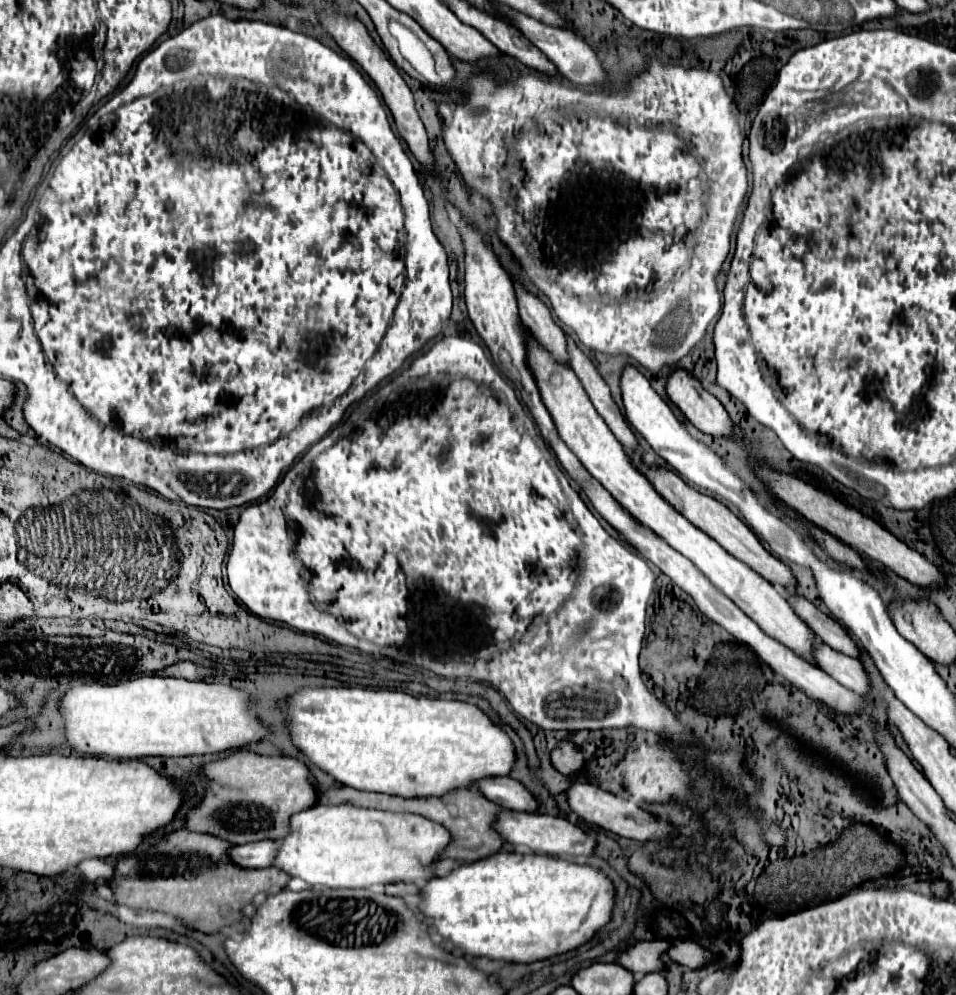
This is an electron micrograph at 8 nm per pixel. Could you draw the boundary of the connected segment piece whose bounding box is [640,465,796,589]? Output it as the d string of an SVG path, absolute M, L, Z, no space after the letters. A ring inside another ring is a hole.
M640 465L640 469L646 473L646 477L650 479L652 485L656 485L656 489L662 493L662 497L666 497L668 501L672 501L672 505L696 527L700 527L704 533L708 533L710 537L714 537L728 553L732 553L734 557L738 557L740 561L746 561L746 565L758 569L758 573L762 573L762 577L766 577L770 583L778 583L784 589L796 589L796 579L792 575L792 571L778 561L776 557L772 557L762 543L758 541L756 533L752 533L752 529L740 521L726 505L722 505L720 501L698 493L696 489L692 489L690 485L686 485L676 473L664 469L664 467L654 467L654 469L646 469L646 465Z

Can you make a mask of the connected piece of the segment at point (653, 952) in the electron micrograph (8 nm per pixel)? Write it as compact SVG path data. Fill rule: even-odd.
M660 939L660 941L636 941L630 947L626 947L622 953L618 953L616 963L626 967L628 971L632 971L634 977L642 977L642 975L652 973L652 971L662 971L662 965L664 965L662 953L666 953L668 947L670 947L670 941L664 941L664 939Z

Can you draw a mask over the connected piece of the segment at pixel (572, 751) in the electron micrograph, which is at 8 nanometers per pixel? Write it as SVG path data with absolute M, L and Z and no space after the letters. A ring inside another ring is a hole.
M560 743L554 751L552 751L552 763L558 771L562 773L576 773L580 769L580 749L574 747L572 743Z

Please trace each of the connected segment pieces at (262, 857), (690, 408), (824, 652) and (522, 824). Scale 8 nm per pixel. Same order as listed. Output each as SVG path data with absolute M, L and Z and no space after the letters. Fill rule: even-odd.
M258 841L236 845L228 851L228 857L234 865L242 869L264 869L274 861L274 849L278 849L276 841Z
M674 371L668 379L666 391L676 403L686 419L706 435L728 439L734 435L734 423L722 403L702 389L700 381L696 381L686 371Z
M814 641L812 659L814 659L816 667L820 667L824 673L828 673L832 679L836 679L840 685L852 689L858 695L870 693L868 675L858 659L844 655L844 653L828 647L822 641Z
M500 809L496 815L492 829L502 835L502 839L510 845L524 845L534 853L546 853L546 855L566 855L566 857L576 857L576 855L592 855L596 847L596 839L588 833L584 833L580 827L572 825L568 819L562 817L552 817L552 815L538 815L538 813L528 813L528 811L512 811L512 809Z

